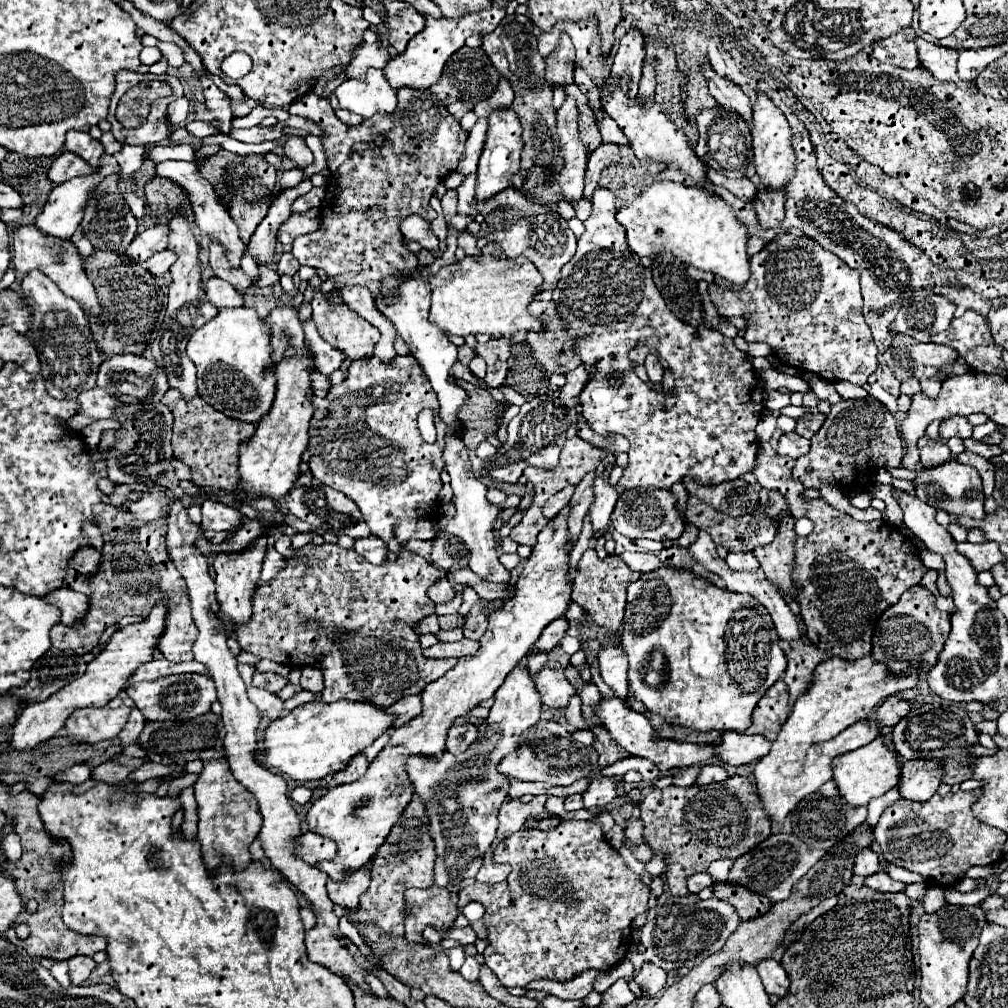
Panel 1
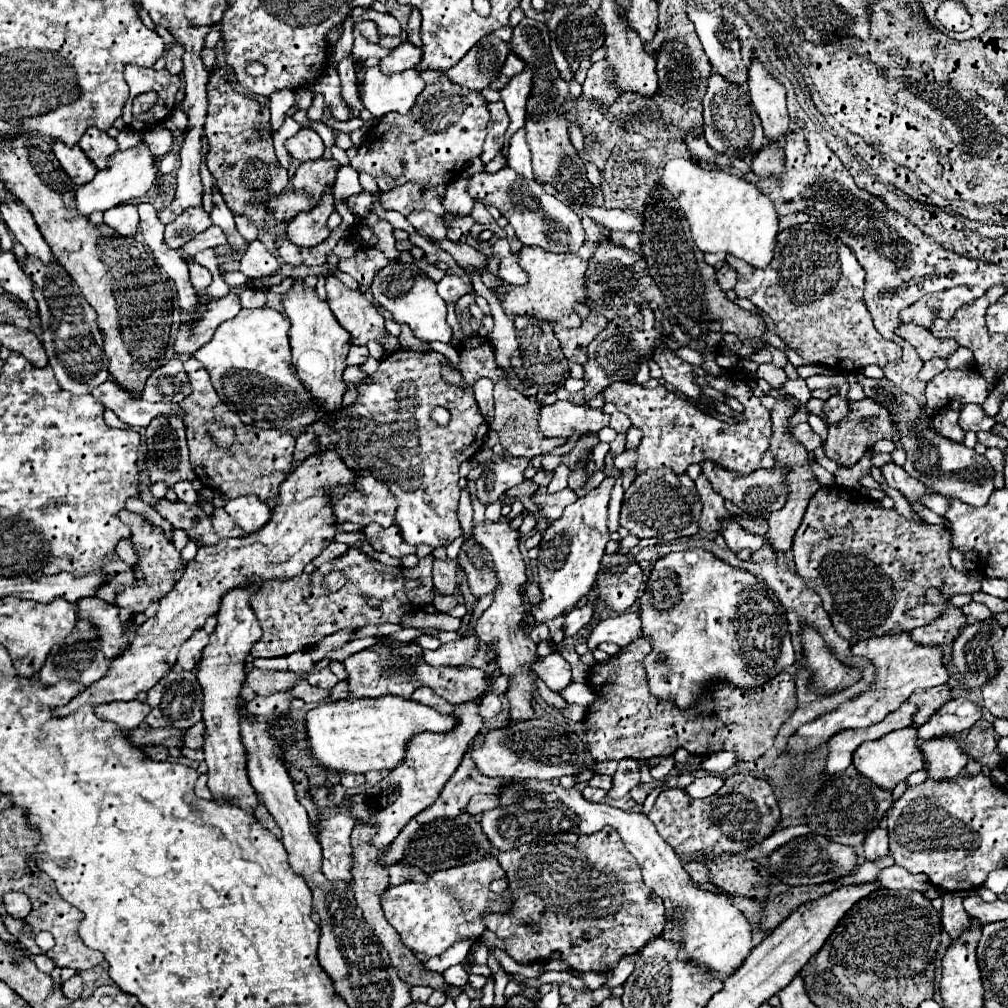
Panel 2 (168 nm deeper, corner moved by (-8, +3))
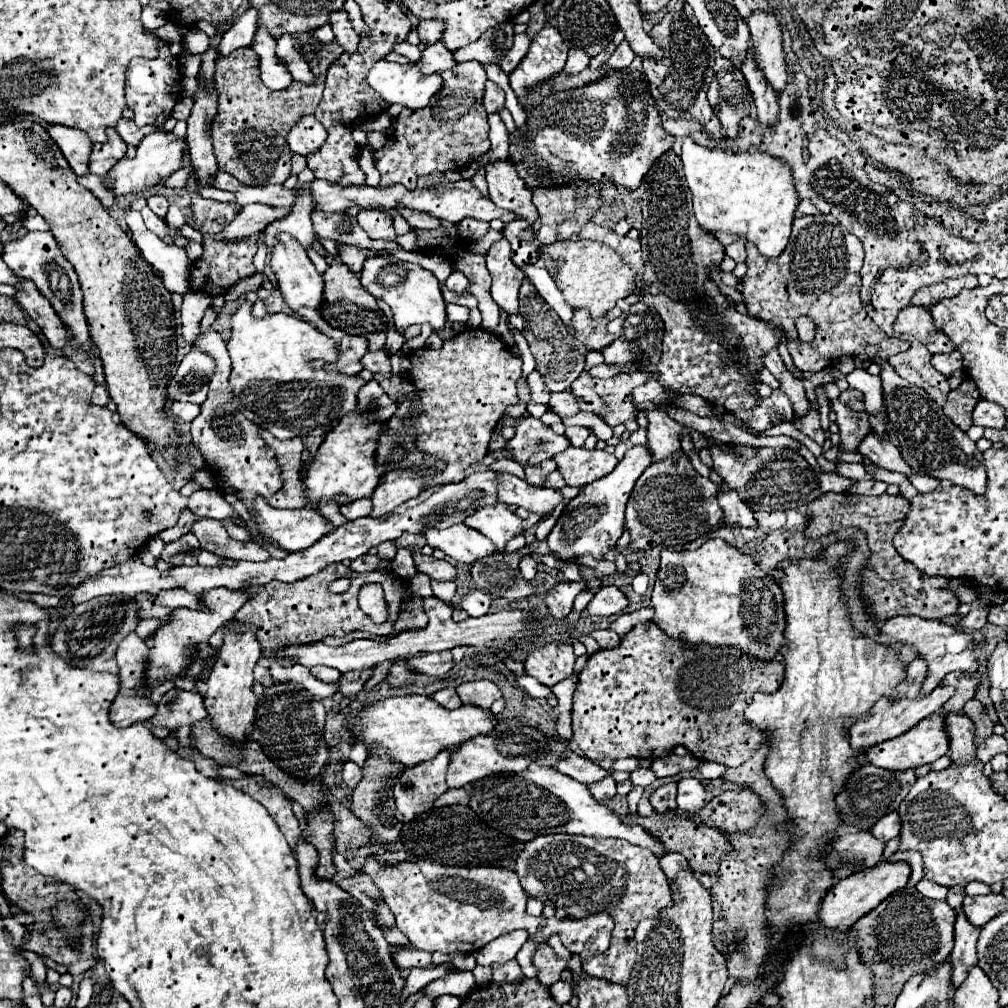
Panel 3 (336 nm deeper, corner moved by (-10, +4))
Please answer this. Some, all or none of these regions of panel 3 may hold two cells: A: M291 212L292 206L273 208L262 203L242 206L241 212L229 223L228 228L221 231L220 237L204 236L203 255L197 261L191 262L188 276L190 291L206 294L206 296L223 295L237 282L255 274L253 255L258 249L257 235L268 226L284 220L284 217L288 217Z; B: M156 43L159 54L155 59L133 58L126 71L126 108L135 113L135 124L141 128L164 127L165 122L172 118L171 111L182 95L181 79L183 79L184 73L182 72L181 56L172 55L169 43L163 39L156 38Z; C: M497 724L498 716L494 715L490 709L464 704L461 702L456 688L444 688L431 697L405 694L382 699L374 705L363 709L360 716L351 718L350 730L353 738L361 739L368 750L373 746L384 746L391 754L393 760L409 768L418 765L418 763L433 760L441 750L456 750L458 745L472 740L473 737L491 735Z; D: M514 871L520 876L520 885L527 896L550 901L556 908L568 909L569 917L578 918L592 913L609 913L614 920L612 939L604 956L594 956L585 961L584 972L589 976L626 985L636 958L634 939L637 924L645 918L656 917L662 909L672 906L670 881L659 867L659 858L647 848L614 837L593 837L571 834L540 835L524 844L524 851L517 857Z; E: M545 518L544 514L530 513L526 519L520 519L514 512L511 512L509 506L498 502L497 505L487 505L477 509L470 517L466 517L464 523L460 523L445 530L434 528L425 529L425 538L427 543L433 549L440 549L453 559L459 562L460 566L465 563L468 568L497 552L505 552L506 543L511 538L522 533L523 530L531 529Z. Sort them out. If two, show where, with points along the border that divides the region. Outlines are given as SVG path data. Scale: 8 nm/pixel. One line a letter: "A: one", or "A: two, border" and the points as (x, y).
A: two, border (220, 237), (228, 240), (256, 237)
B: one
C: two, border (432, 696), (433, 699), (449, 709), (463, 704)
D: one
E: two, border (464, 524), (486, 536), (498, 551)

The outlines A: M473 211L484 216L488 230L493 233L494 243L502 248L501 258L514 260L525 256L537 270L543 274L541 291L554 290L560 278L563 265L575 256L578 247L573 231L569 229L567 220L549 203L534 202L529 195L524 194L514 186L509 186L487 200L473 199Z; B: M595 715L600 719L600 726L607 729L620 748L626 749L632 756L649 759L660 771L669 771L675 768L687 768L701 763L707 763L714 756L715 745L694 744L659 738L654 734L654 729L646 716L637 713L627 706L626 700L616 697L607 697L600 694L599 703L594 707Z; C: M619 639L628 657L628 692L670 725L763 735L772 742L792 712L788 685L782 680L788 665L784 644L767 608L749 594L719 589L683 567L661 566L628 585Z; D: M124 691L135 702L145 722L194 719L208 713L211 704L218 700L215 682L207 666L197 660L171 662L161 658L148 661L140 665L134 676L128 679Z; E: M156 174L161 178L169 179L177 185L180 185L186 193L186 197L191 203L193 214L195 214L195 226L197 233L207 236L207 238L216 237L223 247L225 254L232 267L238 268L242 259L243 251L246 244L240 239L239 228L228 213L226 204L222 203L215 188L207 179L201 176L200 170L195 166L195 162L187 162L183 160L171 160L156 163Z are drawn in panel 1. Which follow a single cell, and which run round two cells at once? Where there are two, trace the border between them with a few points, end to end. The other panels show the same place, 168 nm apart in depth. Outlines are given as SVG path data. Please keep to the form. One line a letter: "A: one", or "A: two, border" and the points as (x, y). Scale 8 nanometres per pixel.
A: one
B: one
C: two, border (781, 679), (779, 678), (758, 699), (751, 714), (751, 722), (743, 731)
D: two, border (210, 678), (197, 672), (181, 672), (153, 679), (133, 681), (128, 684)
E: one

